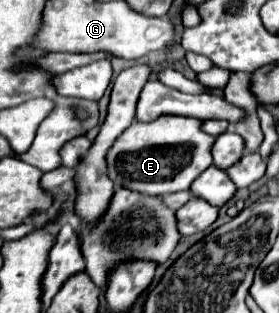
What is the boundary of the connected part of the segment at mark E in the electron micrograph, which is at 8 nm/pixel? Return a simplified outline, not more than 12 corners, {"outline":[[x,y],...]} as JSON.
{"outline":[[201,120],[133,122],[107,152],[115,186],[163,196],[211,166]]}

